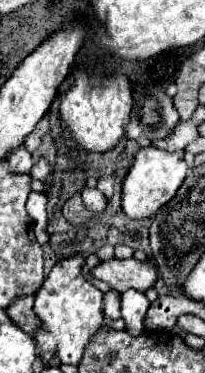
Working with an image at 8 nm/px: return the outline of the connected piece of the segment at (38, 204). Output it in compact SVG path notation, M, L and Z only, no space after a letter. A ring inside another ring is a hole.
M32 192L28 196L28 202L26 202L26 210L28 214L34 218L35 227L34 234L39 244L42 242L48 242L50 236L46 232L46 226L48 222L48 216L46 216L46 196L42 192Z

